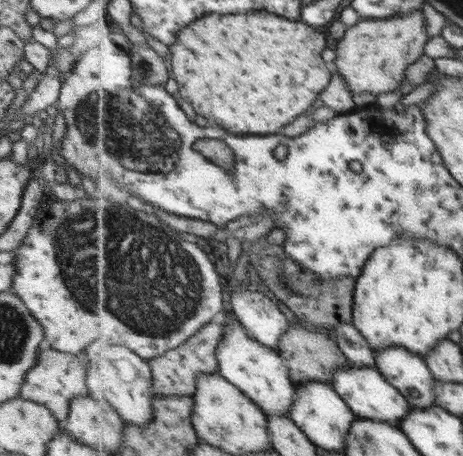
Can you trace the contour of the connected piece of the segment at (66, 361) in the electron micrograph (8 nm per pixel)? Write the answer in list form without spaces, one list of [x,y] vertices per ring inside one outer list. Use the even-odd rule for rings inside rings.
[[[47,346],[38,349],[36,363],[26,371],[18,397],[40,404],[60,422],[68,413],[68,404],[76,396],[88,395],[85,386],[87,366],[80,355],[65,354]]]

